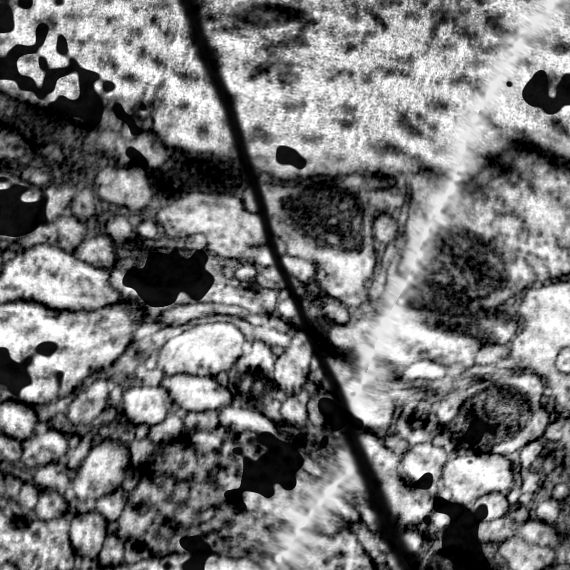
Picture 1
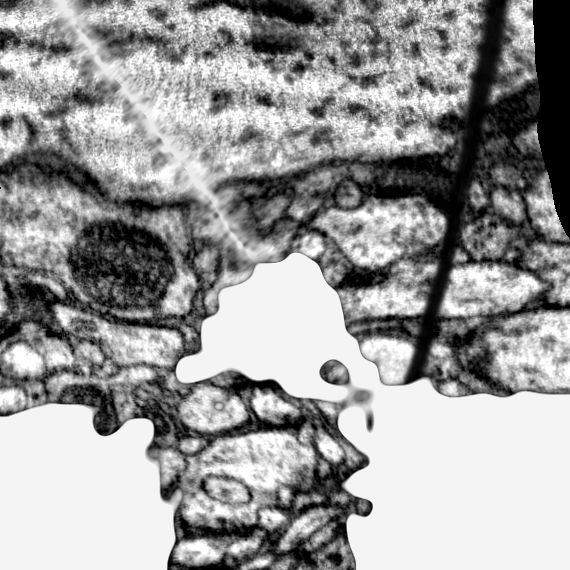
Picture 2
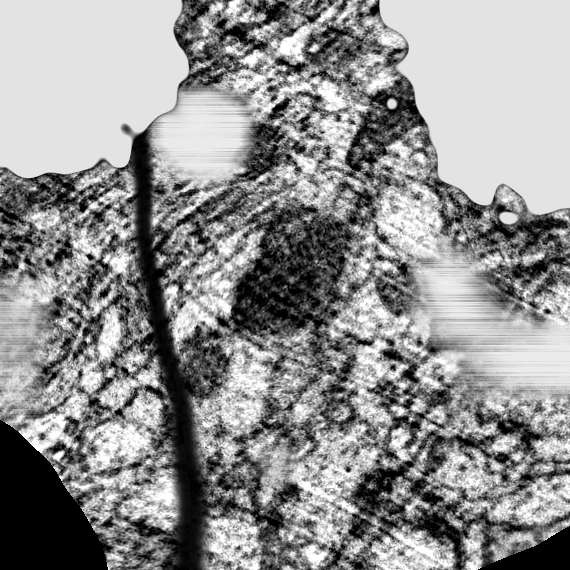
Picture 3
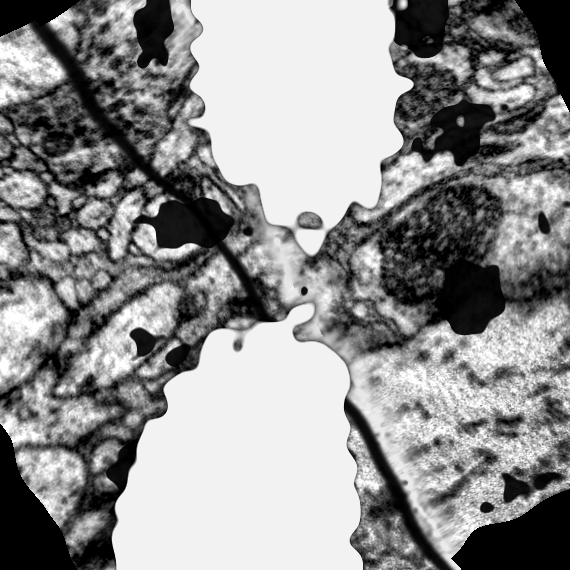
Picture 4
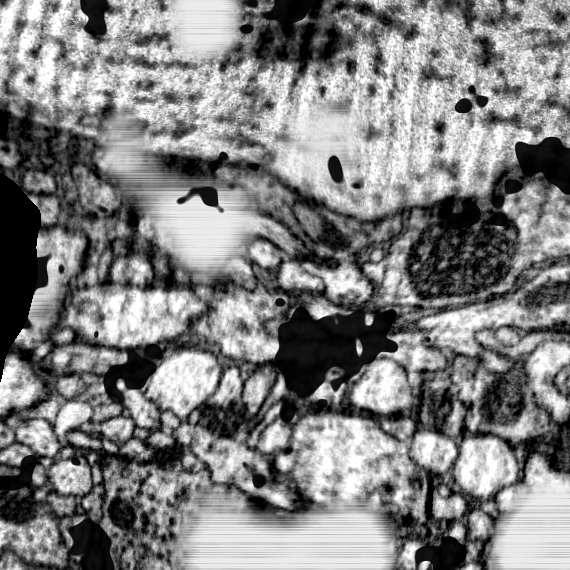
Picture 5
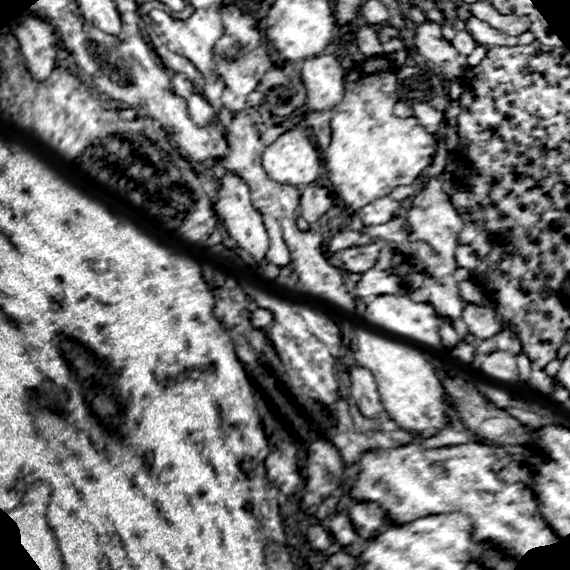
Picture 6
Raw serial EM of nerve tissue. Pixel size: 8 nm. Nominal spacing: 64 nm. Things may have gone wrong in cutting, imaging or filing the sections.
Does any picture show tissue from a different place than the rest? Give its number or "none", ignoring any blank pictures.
3

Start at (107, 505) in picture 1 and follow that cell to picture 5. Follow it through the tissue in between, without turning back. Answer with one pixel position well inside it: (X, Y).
(91, 504)

